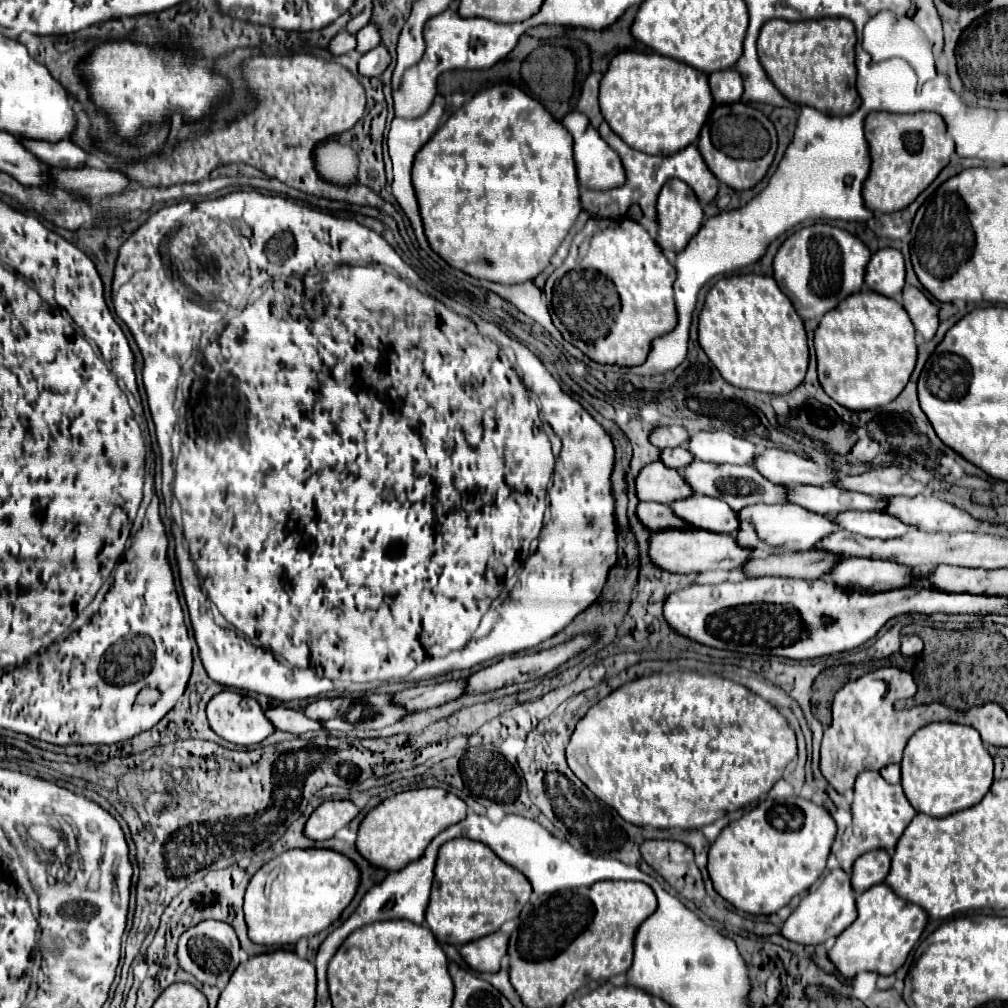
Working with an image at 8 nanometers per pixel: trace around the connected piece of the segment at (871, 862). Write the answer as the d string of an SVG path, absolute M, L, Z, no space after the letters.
M874 850L874 852L862 854L852 868L852 878L850 878L852 890L856 894L866 892L868 888L884 882L888 870L890 870L890 856L886 852Z

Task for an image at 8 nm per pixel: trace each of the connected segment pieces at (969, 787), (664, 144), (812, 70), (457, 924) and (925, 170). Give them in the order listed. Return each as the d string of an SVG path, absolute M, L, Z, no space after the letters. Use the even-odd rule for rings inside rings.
M932 722L920 728L908 740L908 746L904 750L904 760L901 761L900 767L901 785L908 802L914 806L916 812L928 814L932 818L944 818L944 816L950 816L954 812L960 812L978 804L992 784L992 770L994 770L992 758L986 752L980 740L980 734L972 726L950 724L950 722Z
M620 52L616 54L612 60L610 60L610 66L606 70L606 74L602 76L600 80L600 112L604 116L604 120L610 124L610 128L624 140L628 142L632 148L636 150L644 150L646 154L674 154L676 150L684 148L688 142L696 142L696 134L700 134L700 126L704 124L704 118L708 118L708 110L712 110L714 102L712 102L712 94L708 90L708 76L684 62L676 62L674 58L668 58L668 56L660 56L657 53L640 53L640 52Z
M824 18L824 20L804 20L804 22L768 20L758 36L758 58L762 62L766 76L790 102L812 106L824 114L844 116L852 114L860 106L860 96L856 90L854 46L856 46L854 24L844 18Z
M470 838L448 840L438 850L426 924L440 944L464 946L500 930L506 920L518 918L530 894L526 876L502 862L488 846Z
M870 112L864 120L864 136L870 148L872 164L870 174L864 180L862 198L866 208L872 212L878 210L890 214L904 210L920 192L928 188L928 184L950 162L950 154L954 154L954 142L946 134L944 120L934 112Z

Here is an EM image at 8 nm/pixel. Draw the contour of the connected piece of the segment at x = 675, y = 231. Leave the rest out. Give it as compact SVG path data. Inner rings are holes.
M676 178L662 186L656 212L656 242L662 250L684 250L688 240L696 234L696 230L700 230L704 220L704 212L698 204L696 194L692 194L692 188L686 182L680 182Z

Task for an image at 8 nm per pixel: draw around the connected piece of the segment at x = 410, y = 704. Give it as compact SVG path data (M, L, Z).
M450 680L450 682L428 684L428 686L406 688L402 692L392 694L390 702L394 706L404 708L406 712L420 712L420 710L428 710L434 706L442 706L448 700L460 698L462 694L464 694L464 682Z

